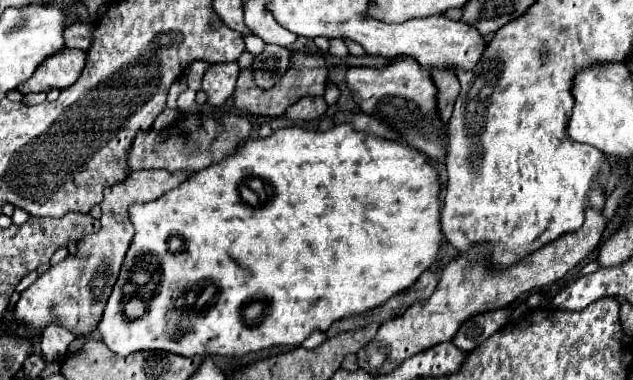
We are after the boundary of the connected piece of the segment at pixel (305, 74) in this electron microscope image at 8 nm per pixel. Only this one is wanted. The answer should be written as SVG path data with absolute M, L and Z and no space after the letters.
M293 54L291 60L291 70L281 78L279 86L271 88L271 90L259 90L251 78L249 70L241 70L239 80L237 80L237 88L233 94L235 106L239 106L239 110L251 114L251 116L263 116L263 118L277 118L283 116L283 112L287 110L287 106L295 104L297 100L305 98L305 96L323 96L325 94L325 84L327 84L327 66L323 62L321 56L307 56L307 54Z

